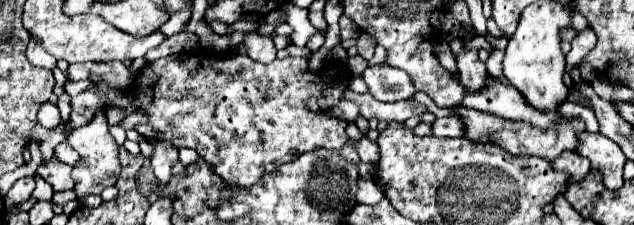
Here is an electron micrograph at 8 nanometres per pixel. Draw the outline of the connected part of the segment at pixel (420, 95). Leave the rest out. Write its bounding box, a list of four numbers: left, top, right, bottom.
[413,91,455,118]

